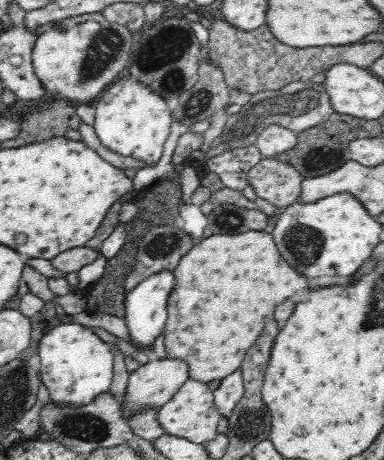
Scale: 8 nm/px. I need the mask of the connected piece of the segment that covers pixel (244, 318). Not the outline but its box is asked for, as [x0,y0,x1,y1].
[163,231,310,385]

